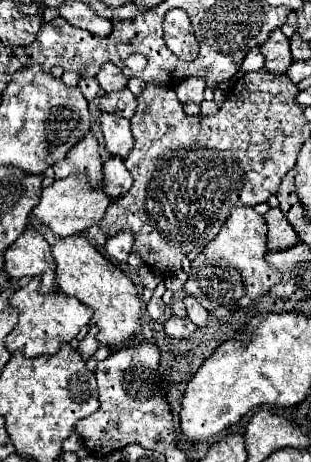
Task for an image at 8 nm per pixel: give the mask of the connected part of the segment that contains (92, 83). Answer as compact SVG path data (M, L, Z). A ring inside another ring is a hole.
M95 77L81 79L81 81L79 81L79 89L83 91L83 95L85 95L85 99L87 99L87 101L91 101L93 97L97 97L97 95L101 93L101 87L99 87L99 83L97 83L97 79L95 79Z

